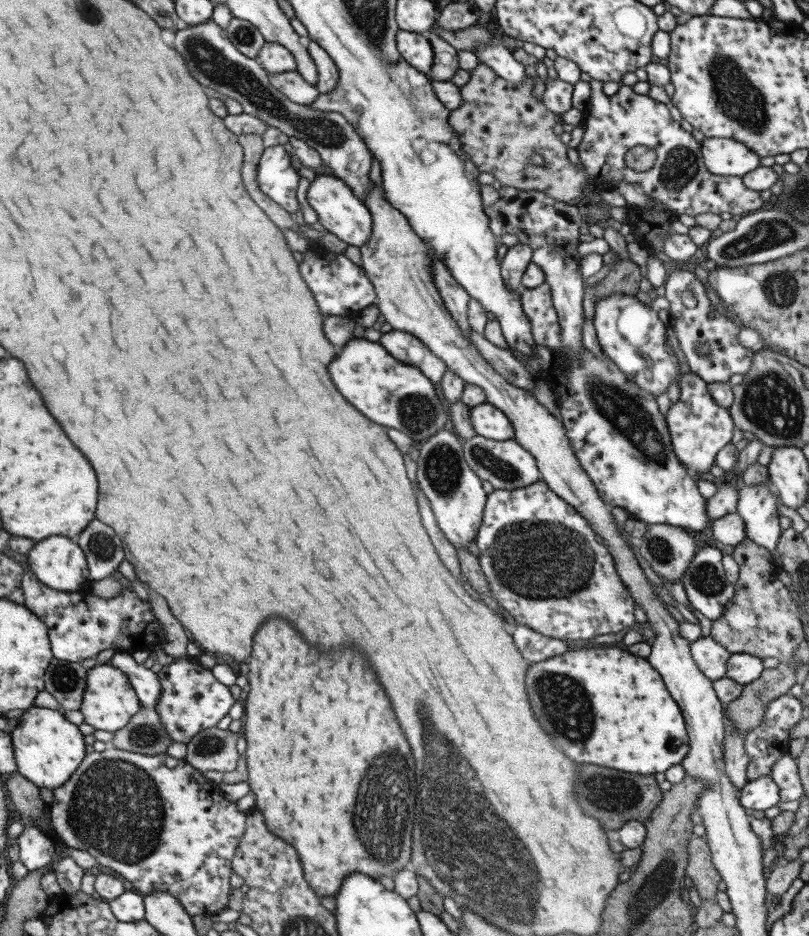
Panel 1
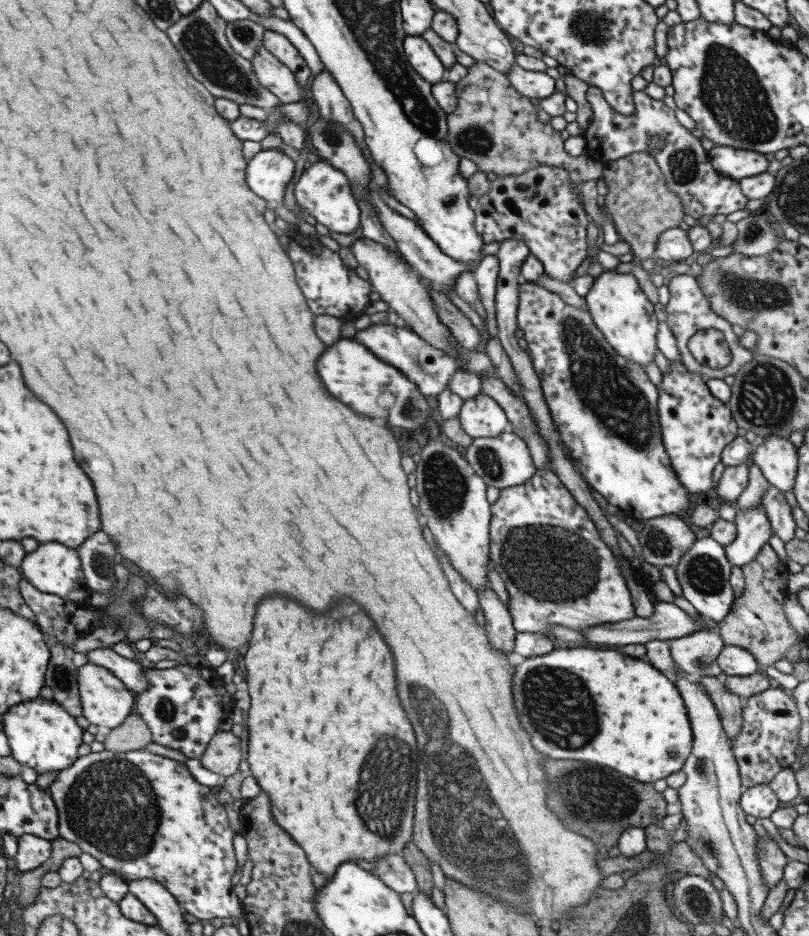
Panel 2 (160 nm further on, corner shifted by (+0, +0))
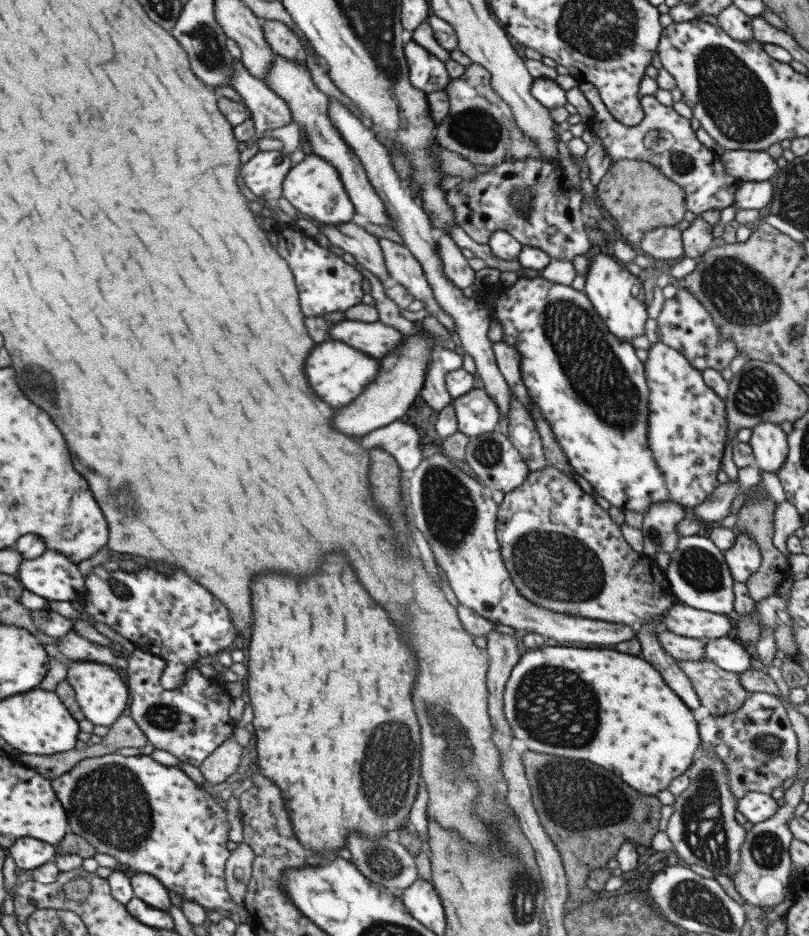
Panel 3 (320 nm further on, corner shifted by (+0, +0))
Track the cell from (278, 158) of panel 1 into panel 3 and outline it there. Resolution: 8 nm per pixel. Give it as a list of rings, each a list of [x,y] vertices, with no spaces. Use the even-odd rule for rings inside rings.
[[[257,151],[240,166],[240,176],[247,188],[268,202],[275,203],[282,194],[283,177],[291,169],[289,155],[281,151]]]

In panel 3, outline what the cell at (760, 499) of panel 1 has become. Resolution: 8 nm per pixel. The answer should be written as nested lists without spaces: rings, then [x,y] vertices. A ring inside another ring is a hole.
[[[741,532],[734,540],[733,546],[722,555],[734,582],[745,582],[759,566],[760,554],[755,541]]]

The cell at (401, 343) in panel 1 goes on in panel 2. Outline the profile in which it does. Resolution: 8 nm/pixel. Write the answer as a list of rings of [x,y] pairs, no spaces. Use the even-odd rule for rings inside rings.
[[[370,324],[363,330],[356,330],[353,340],[357,340],[370,350],[379,360],[397,368],[411,383],[417,386],[423,396],[439,395],[456,372],[454,358],[438,348],[433,348],[413,331],[393,325]]]

